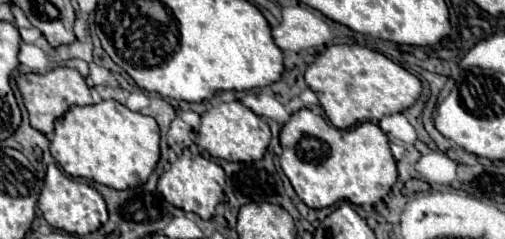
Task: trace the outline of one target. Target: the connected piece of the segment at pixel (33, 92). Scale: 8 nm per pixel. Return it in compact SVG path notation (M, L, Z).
M54 68L46 74L18 74L16 76L16 86L22 94L22 100L24 100L24 106L28 110L28 116L30 116L30 124L34 130L42 132L42 134L48 134L52 132L54 128L54 120L60 118L72 104L92 104L92 92L90 88L86 86L84 78L72 70L72 68Z

